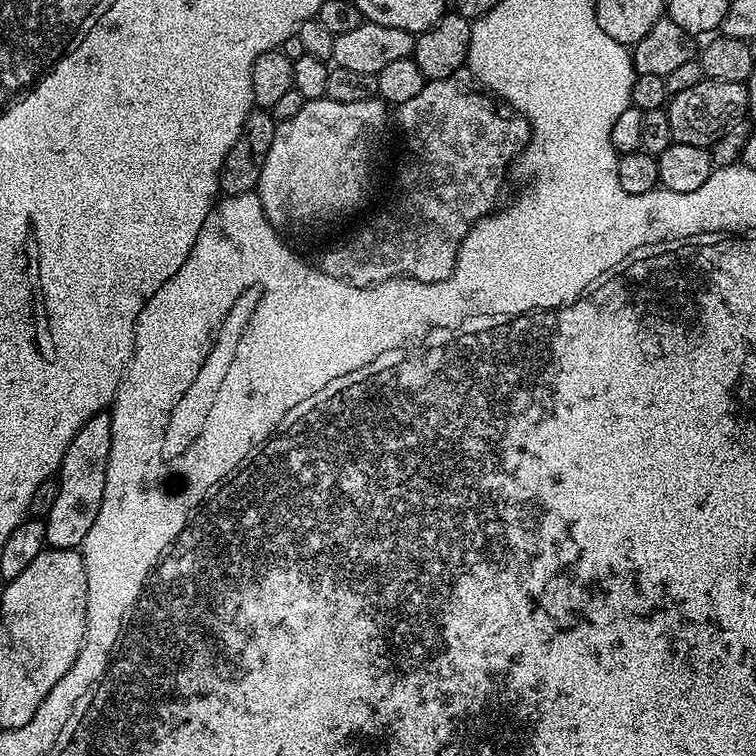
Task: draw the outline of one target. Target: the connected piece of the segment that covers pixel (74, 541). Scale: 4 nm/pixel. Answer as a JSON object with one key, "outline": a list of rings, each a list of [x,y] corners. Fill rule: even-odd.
{"outline":[[[107,411],[94,414],[70,442],[60,463],[58,499],[50,506],[44,520],[48,548],[79,549],[84,543],[94,518],[102,506],[102,490],[106,490],[106,462],[110,458],[110,426],[112,417]]]}

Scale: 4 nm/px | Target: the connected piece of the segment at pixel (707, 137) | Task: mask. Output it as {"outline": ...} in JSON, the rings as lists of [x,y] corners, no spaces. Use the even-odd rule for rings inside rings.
{"outline":[[[705,78],[698,82],[698,86],[690,86],[690,90],[675,93],[667,101],[666,111],[669,118],[670,134],[675,143],[711,149],[712,143],[730,125],[743,121],[747,117],[746,86],[744,83],[722,82]]]}

